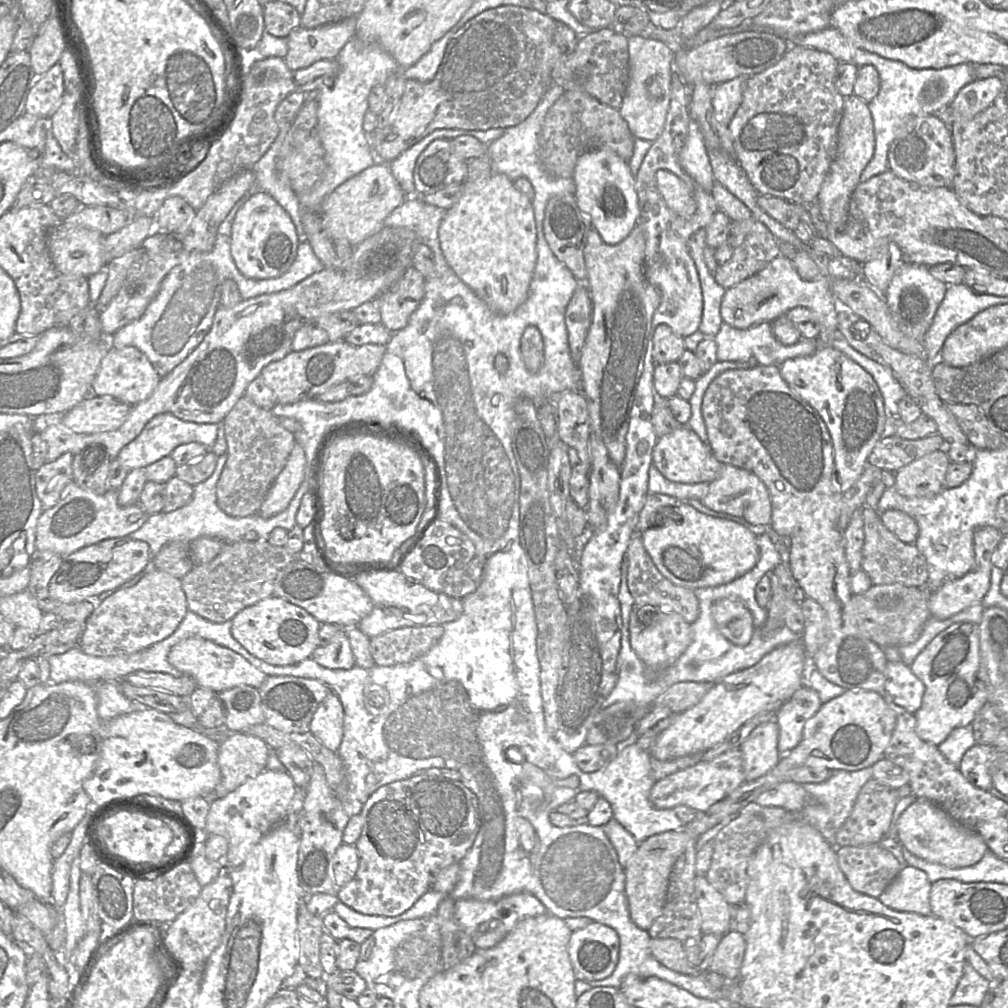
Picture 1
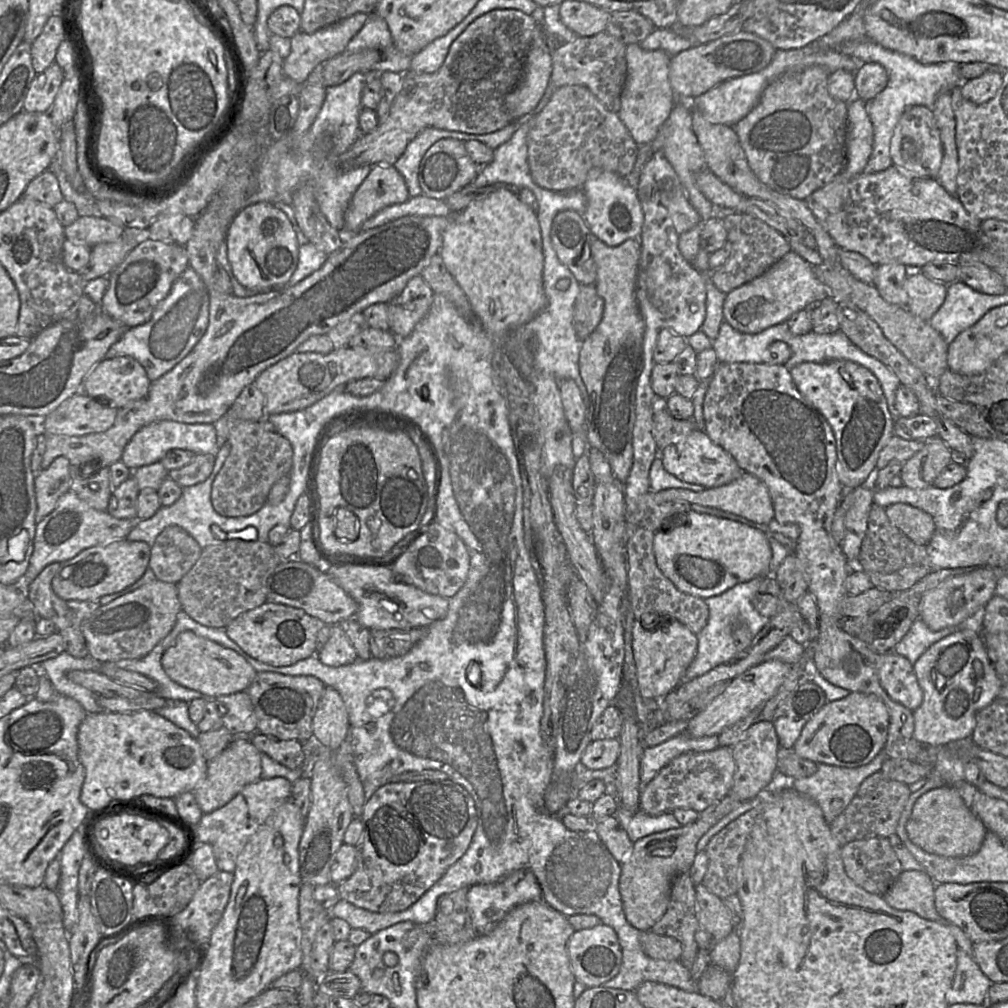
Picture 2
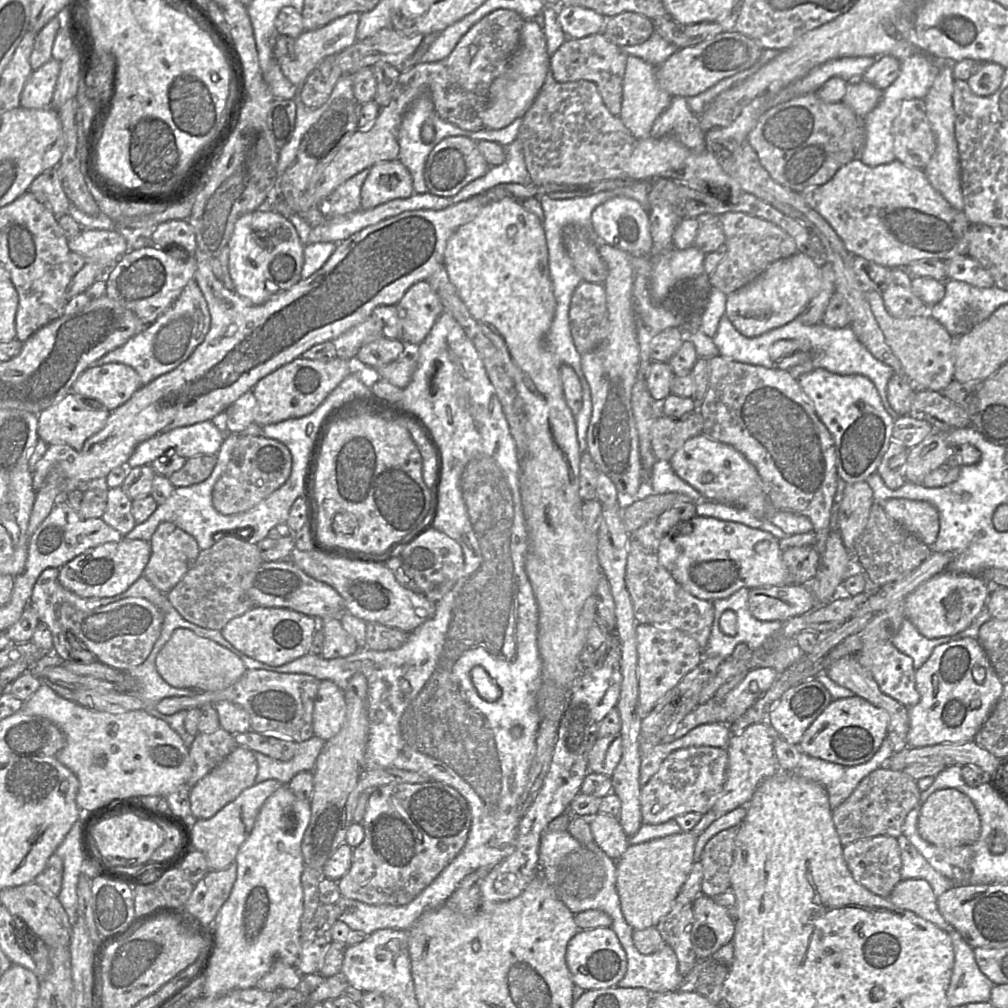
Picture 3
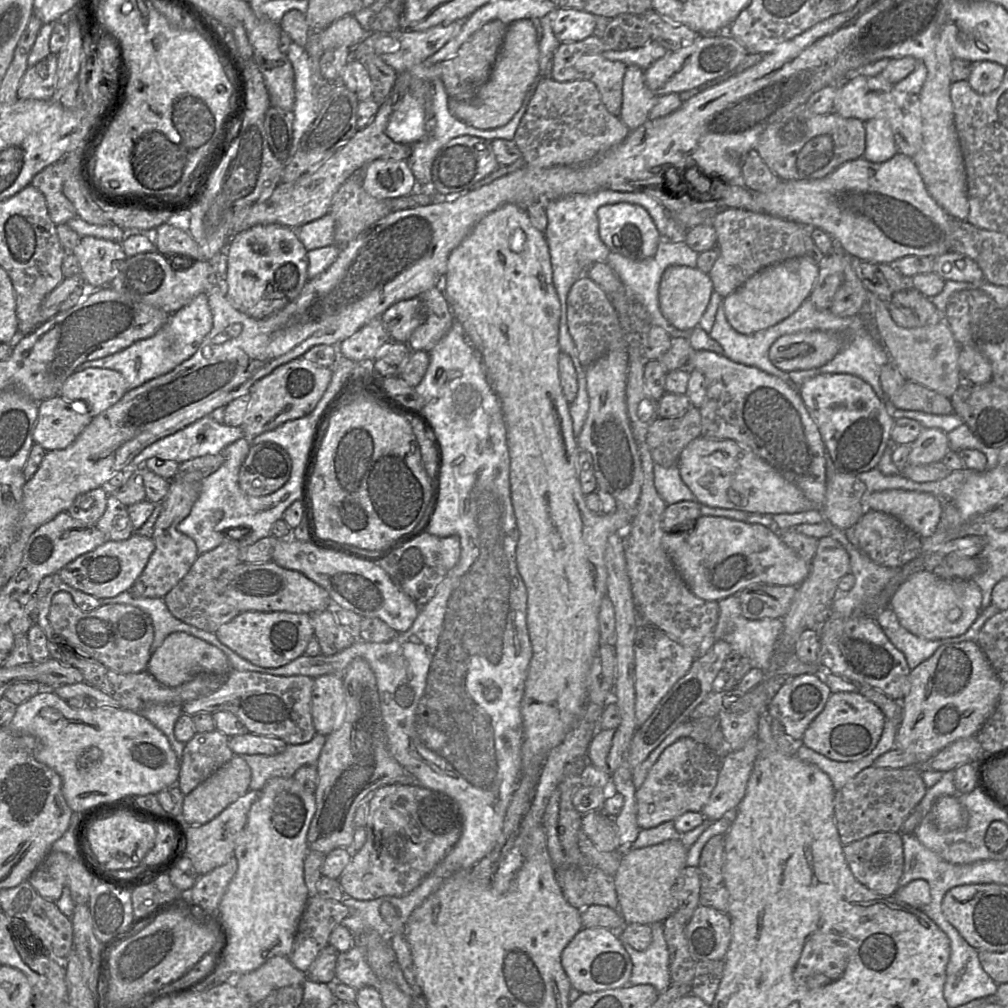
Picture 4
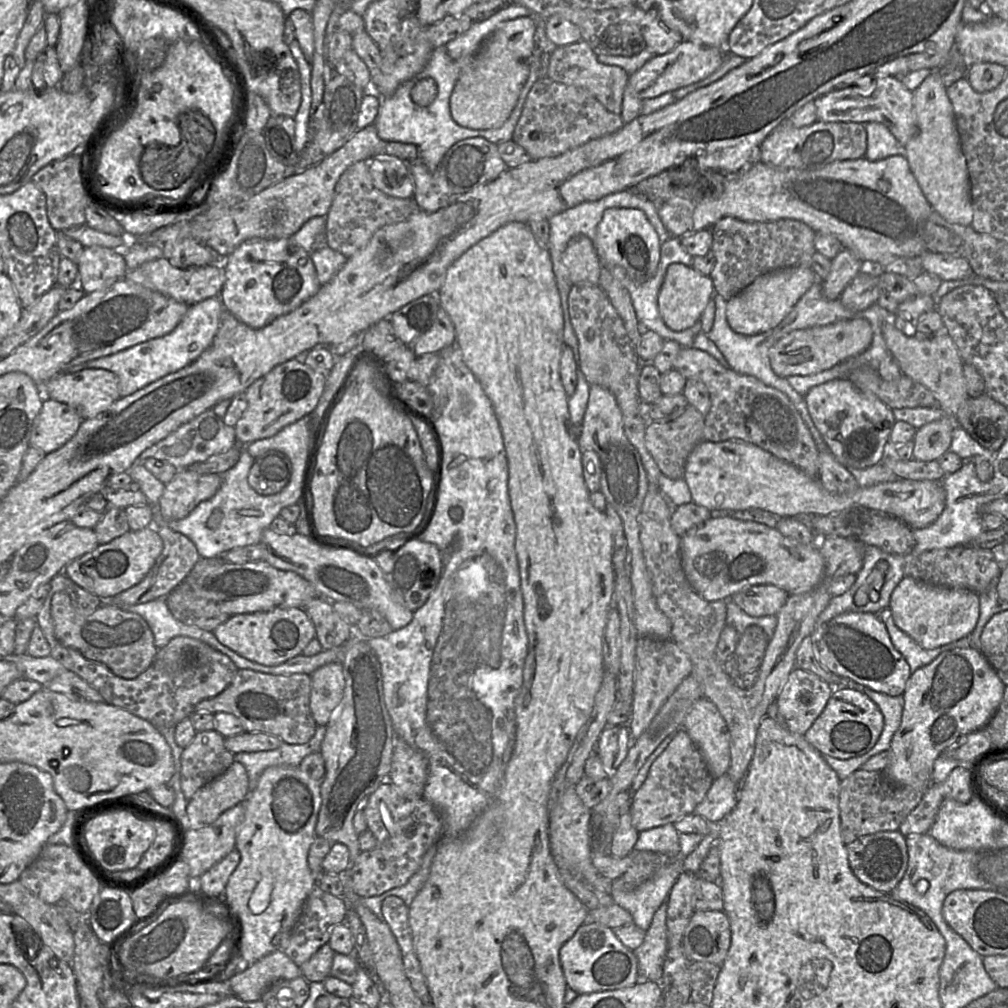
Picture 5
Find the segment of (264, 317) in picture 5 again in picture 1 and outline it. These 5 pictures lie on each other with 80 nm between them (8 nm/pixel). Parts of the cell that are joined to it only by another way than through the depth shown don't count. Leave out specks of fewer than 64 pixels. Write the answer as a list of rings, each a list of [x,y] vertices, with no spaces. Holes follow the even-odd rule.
[[[253,190],[237,211],[231,227],[230,252],[238,270],[251,279],[279,277],[292,265],[298,244],[295,226],[283,207],[266,192]]]

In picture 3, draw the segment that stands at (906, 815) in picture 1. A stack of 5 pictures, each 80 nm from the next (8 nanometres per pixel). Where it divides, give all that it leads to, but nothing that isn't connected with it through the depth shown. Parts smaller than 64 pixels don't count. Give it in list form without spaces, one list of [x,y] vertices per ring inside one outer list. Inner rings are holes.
[[[947,788],[932,793],[920,808],[917,830],[925,841],[940,847],[957,847],[974,843],[981,830],[979,815],[972,801],[960,791]]]

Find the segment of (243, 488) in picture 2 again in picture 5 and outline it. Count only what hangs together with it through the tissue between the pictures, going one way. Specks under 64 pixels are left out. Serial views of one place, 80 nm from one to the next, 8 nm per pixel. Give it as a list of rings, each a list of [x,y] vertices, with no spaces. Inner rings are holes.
[[[268,450],[254,458],[247,480],[258,494],[272,495],[288,484],[291,473],[292,465],[288,456],[278,450]]]

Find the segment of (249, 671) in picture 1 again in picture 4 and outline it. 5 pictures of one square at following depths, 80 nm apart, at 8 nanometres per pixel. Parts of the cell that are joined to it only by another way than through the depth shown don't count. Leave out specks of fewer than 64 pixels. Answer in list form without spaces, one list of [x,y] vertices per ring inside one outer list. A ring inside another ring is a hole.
[[[174,632],[151,655],[146,670],[161,684],[177,687],[197,674],[226,676],[232,669],[228,657],[216,646],[186,632]]]

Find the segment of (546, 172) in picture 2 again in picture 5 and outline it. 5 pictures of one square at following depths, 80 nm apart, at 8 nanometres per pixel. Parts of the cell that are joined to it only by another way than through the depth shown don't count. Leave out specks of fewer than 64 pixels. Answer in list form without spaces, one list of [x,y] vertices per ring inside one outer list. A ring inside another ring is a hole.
[[[548,77],[534,83],[513,131],[512,141],[522,147],[532,160],[556,157],[590,140],[617,132],[624,125],[620,115],[607,111],[587,90],[555,82]]]

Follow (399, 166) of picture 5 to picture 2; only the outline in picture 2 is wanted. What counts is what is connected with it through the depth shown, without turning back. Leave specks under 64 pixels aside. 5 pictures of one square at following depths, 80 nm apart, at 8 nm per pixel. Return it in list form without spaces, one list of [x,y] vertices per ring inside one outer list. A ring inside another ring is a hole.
[[[375,164],[365,180],[353,194],[344,216],[344,231],[356,233],[361,225],[381,209],[398,203],[405,202],[410,197],[407,185],[400,172],[390,164]]]

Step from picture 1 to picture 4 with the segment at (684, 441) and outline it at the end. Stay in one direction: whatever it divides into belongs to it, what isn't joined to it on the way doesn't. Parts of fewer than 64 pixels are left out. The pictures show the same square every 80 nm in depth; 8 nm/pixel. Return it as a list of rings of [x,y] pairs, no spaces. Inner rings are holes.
[[[703,436],[691,441],[682,451],[677,467],[683,482],[702,505],[742,510],[757,514],[797,513],[815,509],[815,505],[795,484],[785,479],[773,466],[752,450],[730,439],[710,439]]]

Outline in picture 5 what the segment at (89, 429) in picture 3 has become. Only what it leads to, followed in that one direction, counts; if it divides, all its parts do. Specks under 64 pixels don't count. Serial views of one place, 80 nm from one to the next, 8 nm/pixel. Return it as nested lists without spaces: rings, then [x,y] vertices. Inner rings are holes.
[[[44,396],[32,425],[29,445],[47,455],[68,442],[83,420],[73,407]]]

